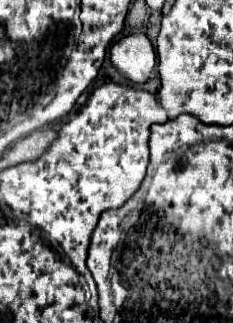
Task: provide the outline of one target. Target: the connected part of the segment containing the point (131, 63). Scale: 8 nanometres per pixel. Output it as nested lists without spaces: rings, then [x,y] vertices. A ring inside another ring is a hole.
[[[130,34],[112,46],[110,60],[128,80],[144,84],[156,66],[156,50],[148,34]]]

